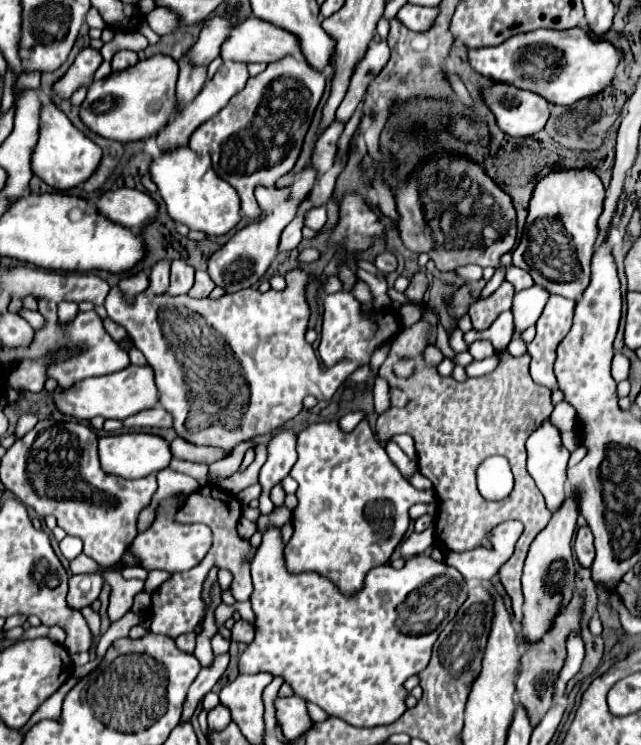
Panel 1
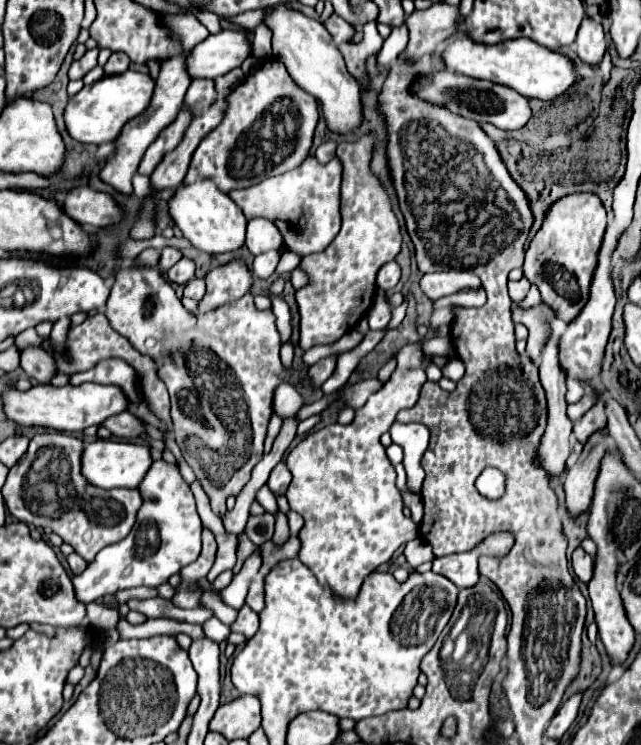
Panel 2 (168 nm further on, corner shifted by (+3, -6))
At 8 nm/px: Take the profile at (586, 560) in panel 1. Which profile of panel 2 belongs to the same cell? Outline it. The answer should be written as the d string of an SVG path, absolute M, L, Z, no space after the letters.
M577 547L577 549L573 551L571 565L573 565L575 575L577 575L583 583L591 581L591 577L593 577L593 559L591 559L581 547Z

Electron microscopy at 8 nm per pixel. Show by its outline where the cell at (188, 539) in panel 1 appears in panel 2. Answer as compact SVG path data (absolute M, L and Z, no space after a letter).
M163 459L153 461L153 465L149 467L149 473L145 475L145 479L141 481L141 485L137 489L141 493L143 505L137 513L137 521L135 521L133 529L129 531L129 537L125 537L117 545L109 545L109 547L101 549L101 553L97 553L97 559L93 559L81 575L73 577L73 587L75 587L77 599L83 603L91 603L103 595L115 595L117 591L133 589L133 587L141 587L141 585L159 587L159 585L167 583L171 575L179 573L185 565L193 563L201 553L203 525L201 525L201 519L195 509L193 491L181 477L177 463L167 463Z

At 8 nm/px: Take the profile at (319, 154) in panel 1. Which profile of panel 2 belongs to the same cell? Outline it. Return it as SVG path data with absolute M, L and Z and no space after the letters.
M327 141L327 143L321 143L315 151L315 157L319 163L329 163L333 157L335 157L335 149L337 149L337 143L335 141Z

